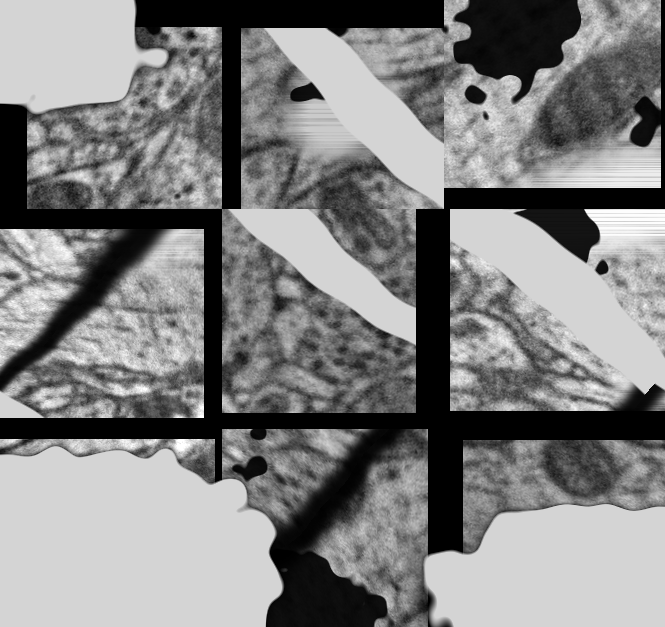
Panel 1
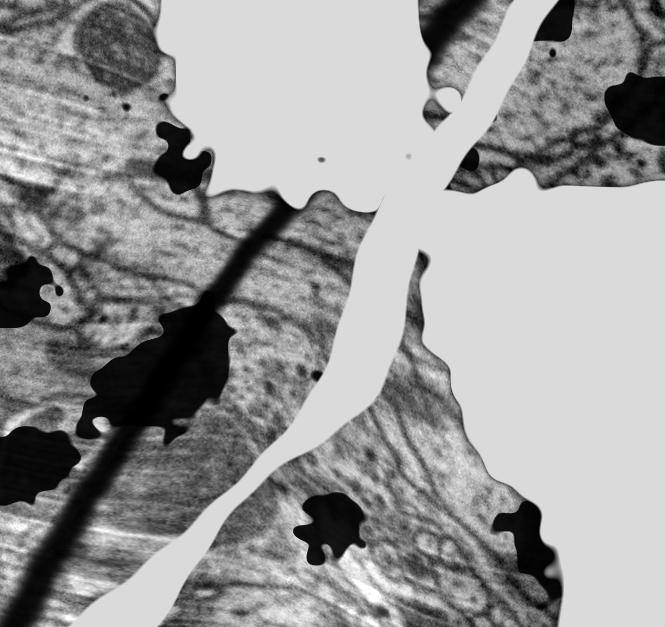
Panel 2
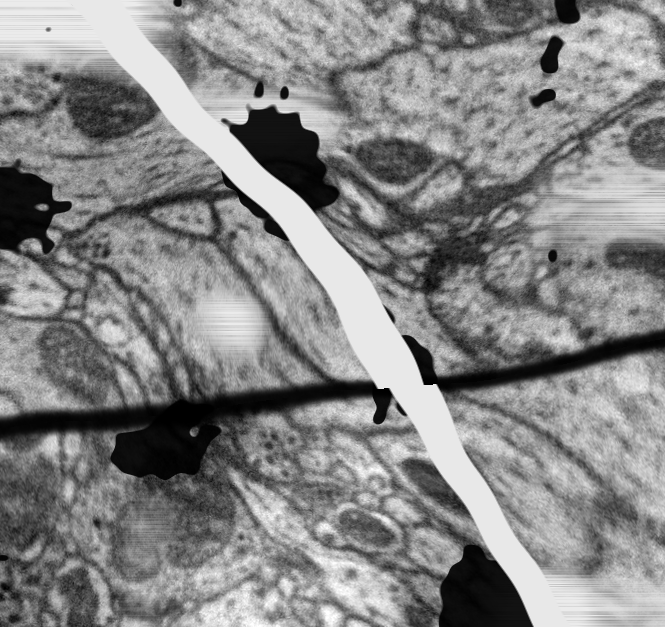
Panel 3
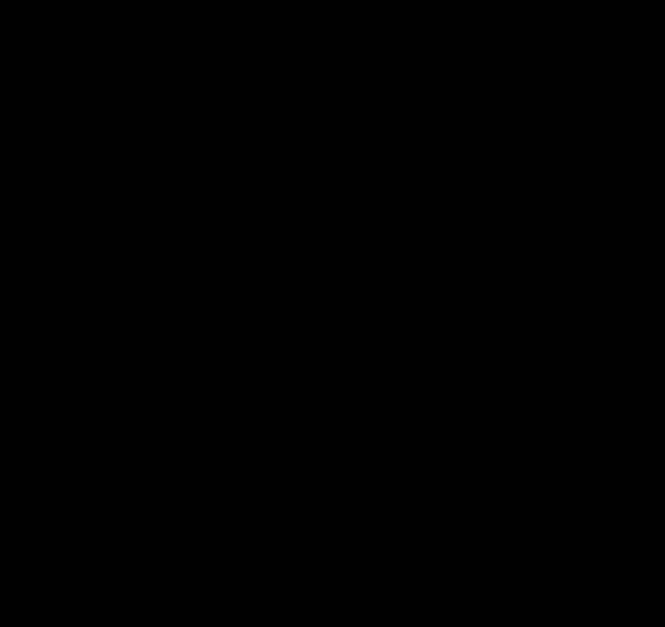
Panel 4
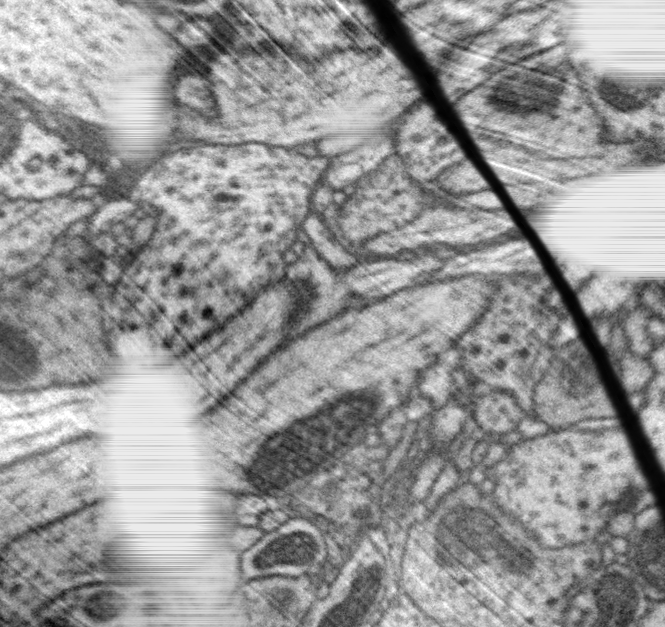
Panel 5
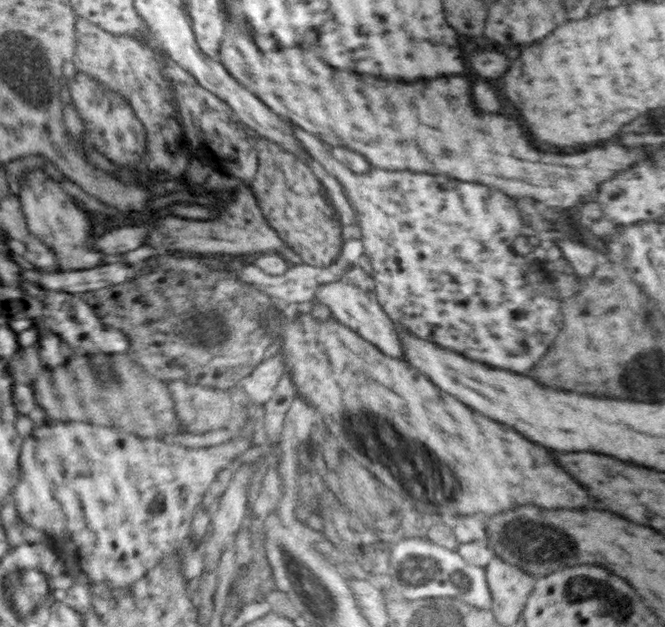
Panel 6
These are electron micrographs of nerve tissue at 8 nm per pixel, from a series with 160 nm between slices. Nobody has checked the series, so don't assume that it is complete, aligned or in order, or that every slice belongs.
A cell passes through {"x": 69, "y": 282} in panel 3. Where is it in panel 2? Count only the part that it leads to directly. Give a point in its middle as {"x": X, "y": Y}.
{"x": 124, "y": 285}

